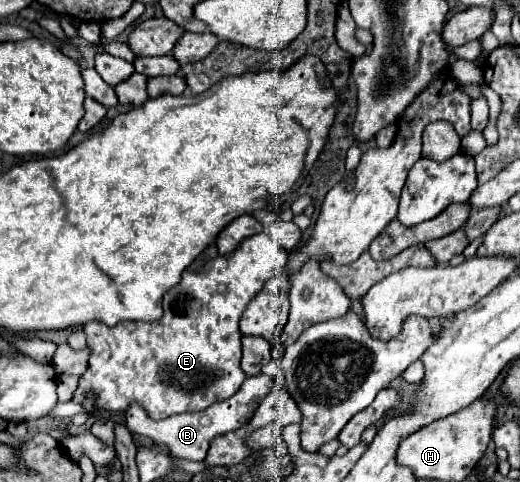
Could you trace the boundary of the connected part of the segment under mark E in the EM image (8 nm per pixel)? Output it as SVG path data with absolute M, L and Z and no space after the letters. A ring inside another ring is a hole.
M267 233L247 237L233 253L217 257L203 265L201 271L181 275L177 287L169 289L163 297L163 317L153 323L121 321L115 327L107 327L101 321L89 321L83 325L87 345L91 347L89 369L83 373L75 391L75 401L81 403L89 391L97 395L97 407L103 411L117 413L119 407L139 403L147 409L153 419L167 419L177 413L203 411L209 405L229 399L235 389L245 381L241 371L241 331L239 317L247 303L259 293L267 279L286 271L291 251L275 243Z

